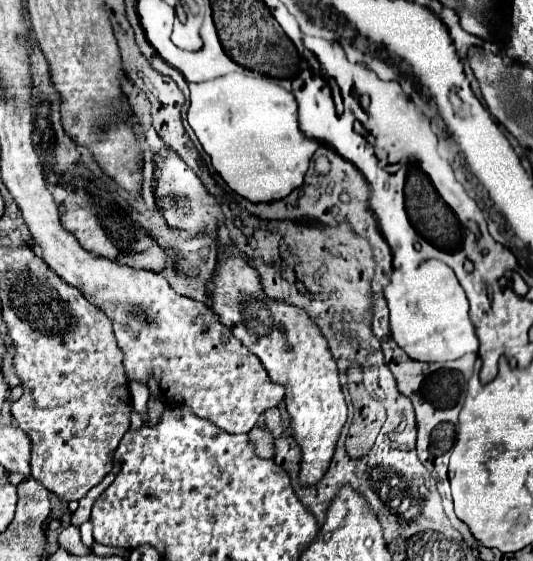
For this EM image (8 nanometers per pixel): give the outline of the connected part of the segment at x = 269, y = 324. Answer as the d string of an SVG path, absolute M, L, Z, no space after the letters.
M226 255L226 259L216 267L212 283L212 311L232 331L232 335L262 361L270 379L286 389L284 403L290 415L292 437L302 451L298 483L302 487L316 485L334 457L340 431L346 423L346 401L338 381L336 361L332 359L326 339L310 321L306 311L266 297L258 271L238 255Z

